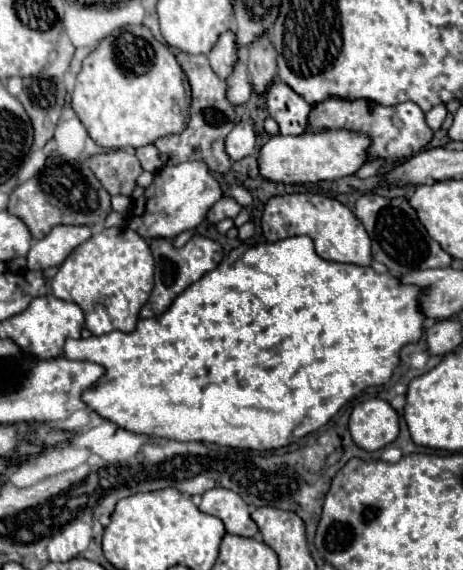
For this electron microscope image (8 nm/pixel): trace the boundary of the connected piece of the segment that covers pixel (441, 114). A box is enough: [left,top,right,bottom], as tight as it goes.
[425,104,447,130]

